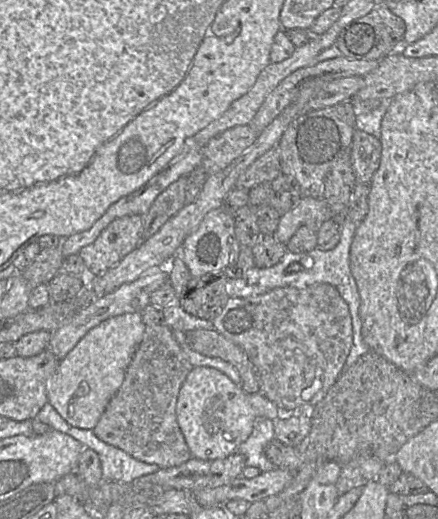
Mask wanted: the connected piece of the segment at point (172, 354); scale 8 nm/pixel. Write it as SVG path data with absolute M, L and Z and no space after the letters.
M166 324L146 326L122 385L94 427L94 434L135 459L160 468L178 466L189 460L192 455L177 422L176 404L180 388L192 368L170 327Z

